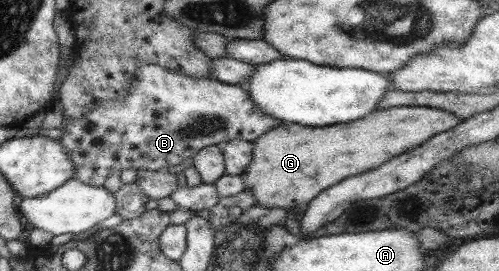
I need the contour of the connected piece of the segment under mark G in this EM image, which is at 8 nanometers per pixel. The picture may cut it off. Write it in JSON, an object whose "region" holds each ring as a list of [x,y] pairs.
{"region":[[[391,107],[383,110],[377,108],[372,114],[365,115],[365,118],[329,127],[311,128],[281,123],[281,126],[251,142],[251,161],[240,178],[245,184],[244,190],[253,194],[257,204],[265,208],[289,210],[303,202],[308,204],[321,190],[337,184],[347,176],[371,170],[399,152],[421,146],[433,135],[457,126],[461,120],[457,115],[439,108]]]}

